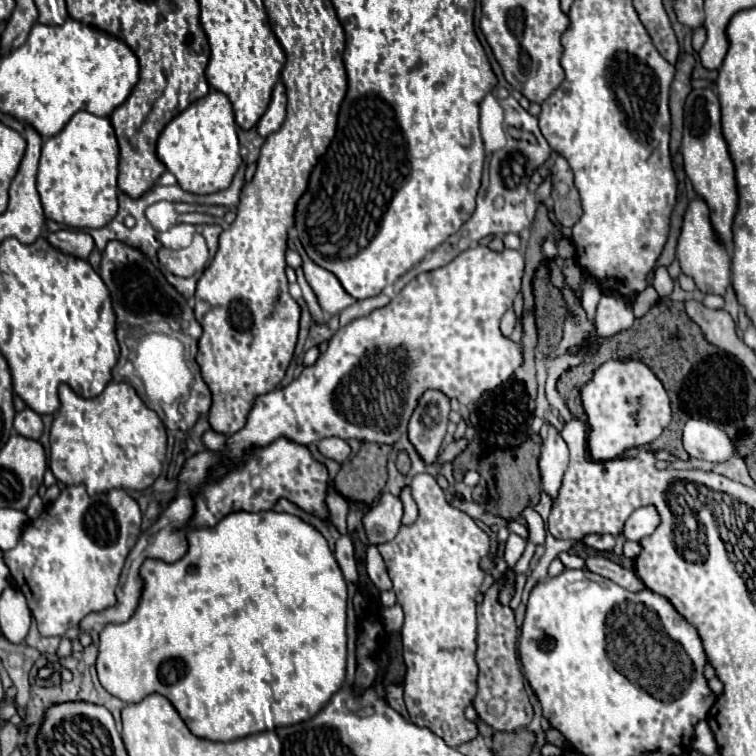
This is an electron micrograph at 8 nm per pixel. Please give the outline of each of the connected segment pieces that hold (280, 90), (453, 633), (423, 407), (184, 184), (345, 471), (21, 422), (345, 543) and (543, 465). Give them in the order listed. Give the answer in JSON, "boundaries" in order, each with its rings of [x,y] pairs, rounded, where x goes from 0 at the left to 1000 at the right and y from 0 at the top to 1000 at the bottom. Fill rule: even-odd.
{"boundaries":[[[[372,108],[364,111],[361,116],[361,127],[358,127],[358,135],[356,135],[356,143],[353,148],[345,153],[345,159],[340,161],[340,177],[345,183],[356,180],[358,175],[366,175],[369,167],[374,164],[377,159],[377,138],[380,138],[380,130],[377,130],[377,114]]],[[[552,627],[544,638],[544,656],[546,661],[552,664],[554,669],[554,685],[546,696],[530,696],[530,701],[525,704],[525,709],[509,720],[501,720],[501,730],[507,735],[507,743],[512,749],[512,757],[515,757],[515,765],[520,770],[520,783],[528,794],[528,799],[533,802],[533,810],[536,810],[536,825],[530,831],[530,847],[533,847],[533,870],[536,870],[536,881],[538,881],[538,889],[536,889],[536,934],[538,934],[538,942],[541,942],[541,952],[552,960],[560,960],[560,963],[567,963],[573,971],[578,971],[581,976],[589,979],[591,987],[597,989],[604,989],[610,987],[612,981],[618,979],[626,979],[631,974],[631,960],[626,955],[620,955],[615,950],[615,937],[623,931],[623,926],[628,923],[631,918],[631,878],[628,878],[628,841],[631,841],[631,833],[628,833],[628,788],[634,786],[634,778],[639,772],[639,754],[634,751],[634,741],[639,735],[647,733],[647,709],[626,690],[623,683],[618,683],[615,677],[604,675],[602,669],[597,669],[589,656],[586,656],[586,648],[581,646],[581,640],[575,638],[573,630],[567,627]]],[[[565,516],[541,556],[541,585],[549,590],[562,614],[573,614],[581,601],[594,561],[591,548],[594,526],[578,516]]],[[[279,119],[271,130],[255,135],[247,146],[242,146],[237,153],[231,153],[210,180],[208,206],[221,220],[221,225],[234,235],[234,243],[253,257],[282,257],[282,254],[303,249],[303,243],[319,217],[313,164],[311,164],[311,151],[308,151],[303,130],[295,122]]],[[[480,585],[475,601],[443,630],[443,646],[462,661],[491,667],[512,640],[512,603],[501,590]]],[[[33,540],[33,542],[22,545],[22,550],[20,550],[20,569],[28,577],[49,582],[54,577],[54,569],[57,569],[54,550],[49,545],[44,545],[41,540]]],[[[454,706],[448,714],[446,714],[446,725],[443,725],[443,738],[451,749],[451,757],[454,757],[454,765],[462,770],[462,772],[472,772],[475,762],[472,762],[472,749],[470,749],[468,721],[463,709]]],[[[726,561],[726,574],[716,593],[713,619],[716,619],[718,648],[726,651],[726,656],[731,656],[731,659],[742,643],[742,632],[750,619],[750,611],[753,611],[753,593],[750,593],[747,582],[742,579],[739,569]]]]}

